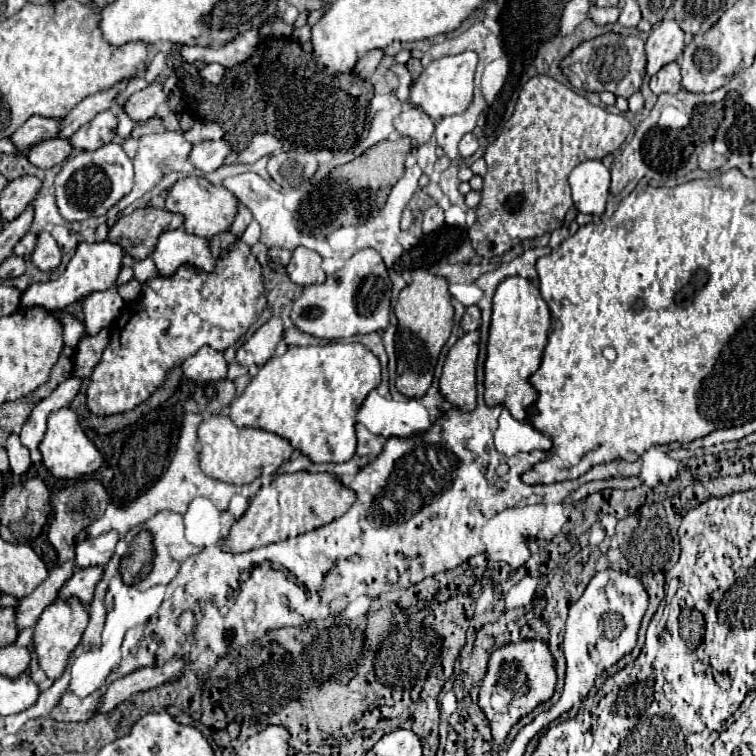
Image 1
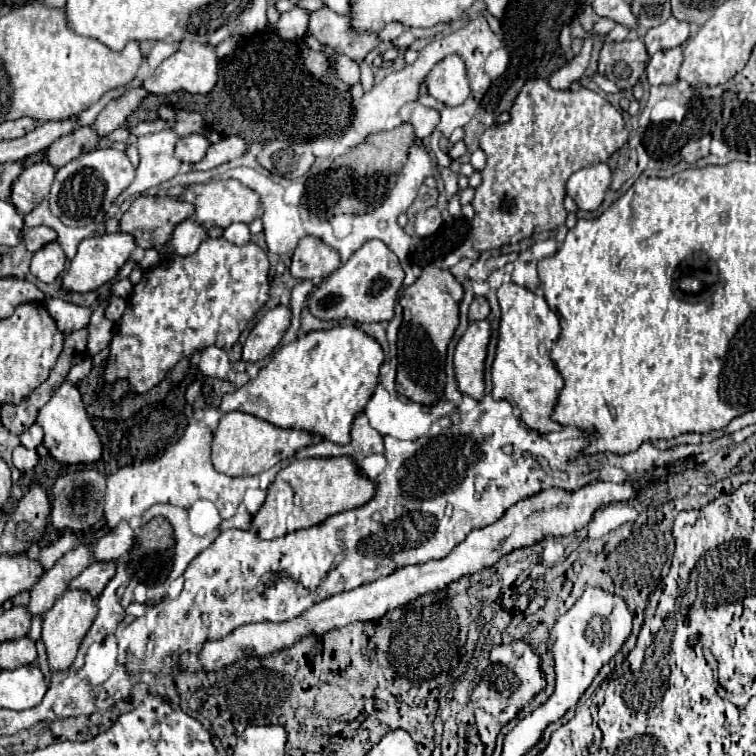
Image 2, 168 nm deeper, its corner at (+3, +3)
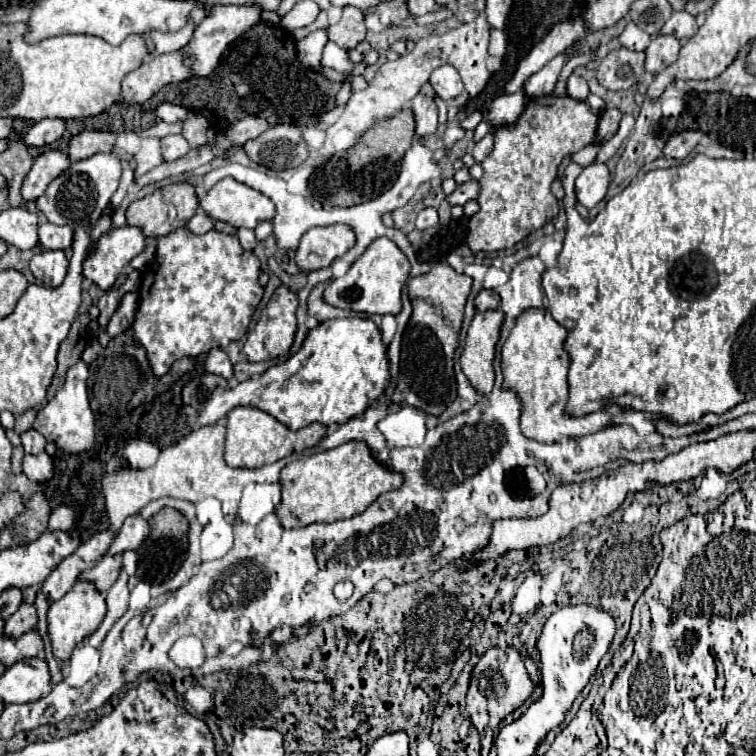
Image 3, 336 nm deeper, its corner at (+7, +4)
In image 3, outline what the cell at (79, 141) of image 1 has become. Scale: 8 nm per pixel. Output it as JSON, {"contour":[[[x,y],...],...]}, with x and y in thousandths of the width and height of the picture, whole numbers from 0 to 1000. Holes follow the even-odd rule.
{"contour":[[[241,65],[220,73],[204,73],[198,83],[177,91],[161,110],[161,134],[190,136],[217,112],[251,104],[254,91],[243,86],[243,75],[246,70]]]}

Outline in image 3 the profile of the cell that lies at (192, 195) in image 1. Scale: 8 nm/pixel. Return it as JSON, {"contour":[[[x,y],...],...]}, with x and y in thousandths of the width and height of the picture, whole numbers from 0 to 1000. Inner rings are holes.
{"contour":[[[307,234],[288,239],[265,263],[265,274],[286,292],[325,303],[339,303],[341,295],[360,292],[365,284],[365,274],[352,258]]]}

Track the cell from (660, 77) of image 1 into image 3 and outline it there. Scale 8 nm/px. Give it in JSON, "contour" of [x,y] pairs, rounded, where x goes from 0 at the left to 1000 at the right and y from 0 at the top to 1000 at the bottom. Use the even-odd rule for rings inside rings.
{"contour":[[[870,46],[860,54],[854,65],[854,94],[870,97],[878,89],[889,86],[897,78],[899,70],[899,54],[892,52],[892,46]]]}

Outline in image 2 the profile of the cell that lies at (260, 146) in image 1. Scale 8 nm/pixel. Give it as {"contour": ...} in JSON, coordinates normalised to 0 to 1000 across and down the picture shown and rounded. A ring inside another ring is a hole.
{"contour":[[[304,180],[304,183],[294,183],[288,190],[278,190],[272,209],[262,217],[257,217],[257,225],[278,225],[286,222],[291,217],[299,217],[304,212],[317,209],[323,201],[328,198],[328,190],[317,183],[317,180]]]}

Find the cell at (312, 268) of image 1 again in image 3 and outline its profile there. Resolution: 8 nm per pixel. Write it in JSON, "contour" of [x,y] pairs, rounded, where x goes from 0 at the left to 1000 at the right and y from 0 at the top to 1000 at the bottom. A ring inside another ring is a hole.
{"contour":[[[452,295],[437,300],[415,300],[402,308],[392,332],[392,348],[405,361],[434,353],[444,340],[452,340],[468,321],[468,306],[463,306],[463,300]]]}

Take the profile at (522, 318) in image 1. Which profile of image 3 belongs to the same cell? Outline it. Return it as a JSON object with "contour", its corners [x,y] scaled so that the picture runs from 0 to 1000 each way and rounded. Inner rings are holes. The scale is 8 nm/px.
{"contour":[[[698,409],[685,422],[664,459],[664,488],[667,488],[667,512],[677,515],[690,528],[690,573],[714,586],[735,586],[751,578],[772,578],[810,562],[815,549],[823,549],[825,541],[817,536],[804,536],[796,544],[780,549],[751,549],[751,485],[754,472],[746,462],[751,438],[728,417],[725,409]]]}

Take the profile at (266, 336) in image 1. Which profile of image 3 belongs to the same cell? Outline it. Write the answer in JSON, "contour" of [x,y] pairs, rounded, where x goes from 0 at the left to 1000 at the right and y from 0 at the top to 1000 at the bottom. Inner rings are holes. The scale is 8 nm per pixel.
{"contour":[[[370,377],[357,401],[352,403],[352,409],[344,417],[344,425],[339,427],[336,438],[328,443],[325,454],[323,454],[323,470],[328,472],[328,478],[354,478],[354,475],[365,475],[373,472],[384,464],[389,443],[392,443],[392,409],[394,409],[394,390],[389,385],[384,385],[378,377]]]}

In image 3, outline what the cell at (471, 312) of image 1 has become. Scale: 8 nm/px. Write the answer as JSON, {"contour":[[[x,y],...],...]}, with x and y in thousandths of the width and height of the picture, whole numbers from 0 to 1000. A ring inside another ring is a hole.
{"contour":[[[638,382],[630,393],[630,409],[632,411],[646,411],[646,409],[659,409],[659,388],[648,385],[648,382]]]}

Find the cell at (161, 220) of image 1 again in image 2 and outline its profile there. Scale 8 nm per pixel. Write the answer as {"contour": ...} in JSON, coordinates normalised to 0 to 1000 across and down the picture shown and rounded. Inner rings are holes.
{"contour":[[[185,259],[175,267],[175,272],[164,280],[161,291],[159,291],[159,307],[167,307],[172,312],[177,312],[180,325],[198,331],[198,328],[212,328],[222,320],[230,299],[246,288],[251,288],[257,283],[257,272],[233,262],[222,262],[222,259]]]}

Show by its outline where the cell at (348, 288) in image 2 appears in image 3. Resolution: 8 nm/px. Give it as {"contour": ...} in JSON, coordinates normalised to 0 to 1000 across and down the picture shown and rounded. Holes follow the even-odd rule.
{"contour":[[[511,313],[497,316],[484,335],[460,356],[460,361],[450,369],[439,369],[429,385],[431,401],[452,409],[479,411],[479,414],[500,414],[500,417],[526,417],[532,411],[532,380],[537,377],[542,364],[542,345],[526,324]]]}

